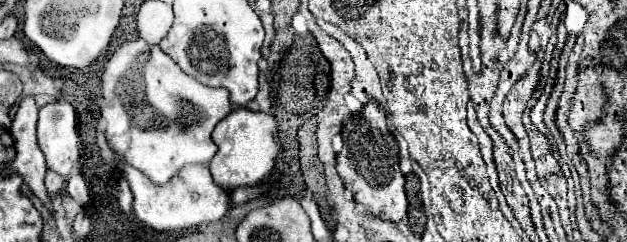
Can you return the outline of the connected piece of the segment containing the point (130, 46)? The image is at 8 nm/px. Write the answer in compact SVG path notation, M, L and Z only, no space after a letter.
M143 39L127 41L113 53L103 71L101 93L107 99L107 105L101 109L101 115L103 119L107 119L109 147L117 155L121 155L129 165L143 171L157 185L167 183L185 165L207 165L217 153L217 145L213 143L211 133L215 125L231 111L227 89L213 89L199 83L195 77L183 73L181 67L159 47L149 47L149 43L145 43Z

